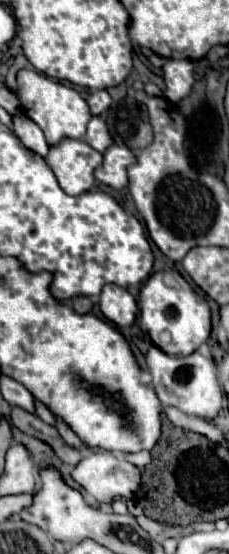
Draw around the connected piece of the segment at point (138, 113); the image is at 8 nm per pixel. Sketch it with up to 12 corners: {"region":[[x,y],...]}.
{"region":[[134,98],[102,114],[116,144],[132,150],[152,142],[148,110]]}

